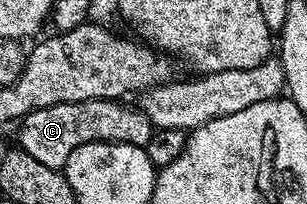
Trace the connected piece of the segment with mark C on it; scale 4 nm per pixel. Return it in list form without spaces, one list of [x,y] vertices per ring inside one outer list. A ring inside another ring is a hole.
[[[90,99],[80,103],[58,103],[24,115],[19,127],[18,146],[29,157],[37,157],[41,165],[58,171],[66,168],[69,153],[90,143],[128,143],[146,148],[155,136],[156,128],[138,106],[117,99]]]

